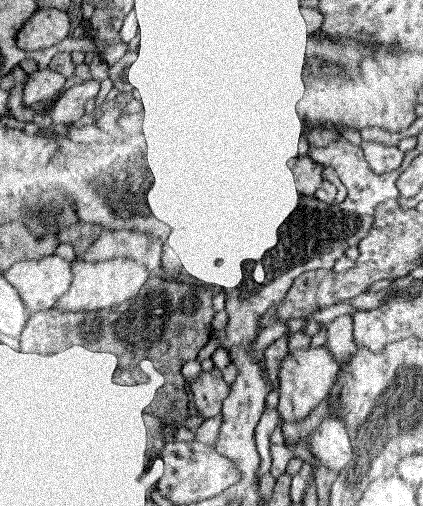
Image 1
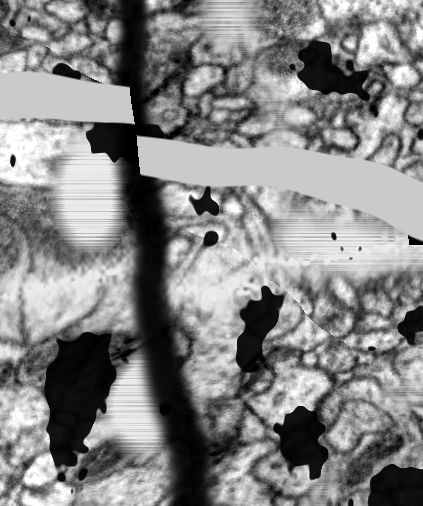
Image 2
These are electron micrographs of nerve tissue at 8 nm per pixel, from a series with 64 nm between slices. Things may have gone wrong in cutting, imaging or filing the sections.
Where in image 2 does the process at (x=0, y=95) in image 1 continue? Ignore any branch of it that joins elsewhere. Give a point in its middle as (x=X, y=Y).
(x=11, y=65)

